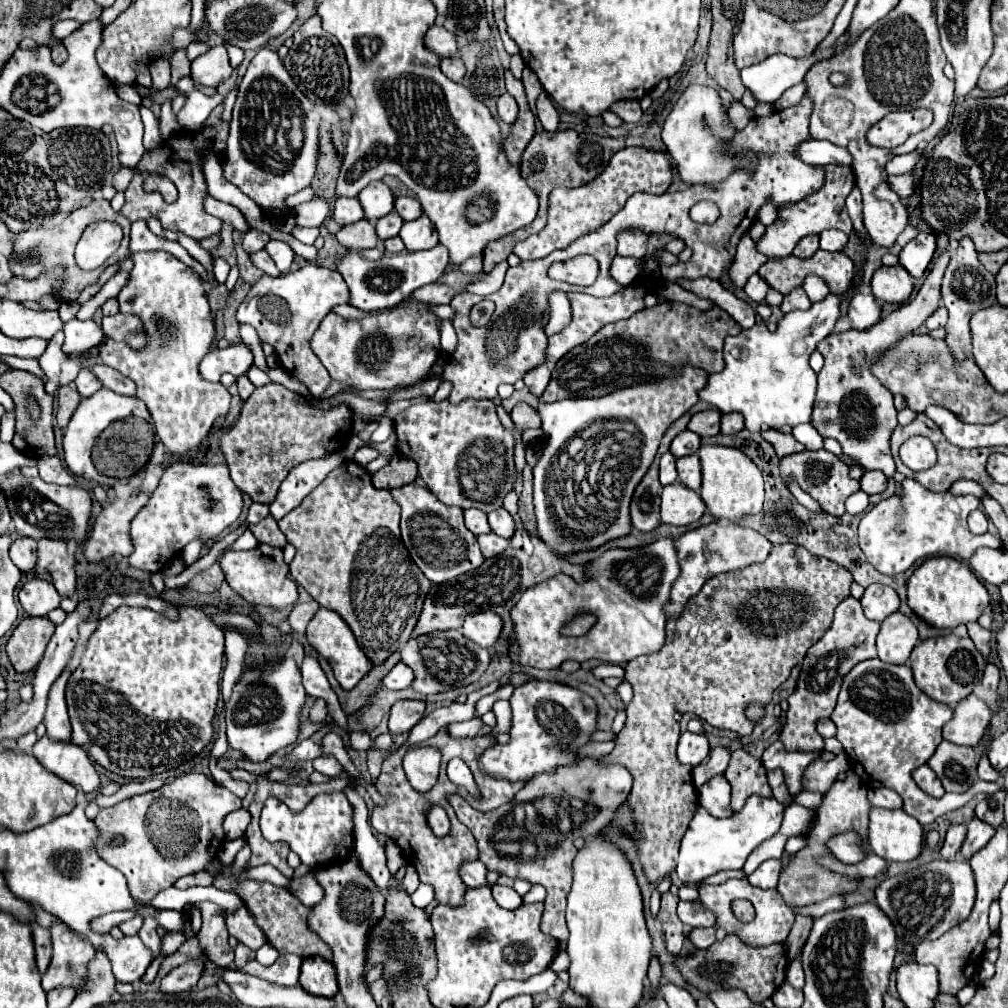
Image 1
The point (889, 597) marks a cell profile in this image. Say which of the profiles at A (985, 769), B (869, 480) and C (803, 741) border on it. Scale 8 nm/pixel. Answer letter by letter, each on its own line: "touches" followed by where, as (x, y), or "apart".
A: apart
B: apart
C: touches (865, 614)

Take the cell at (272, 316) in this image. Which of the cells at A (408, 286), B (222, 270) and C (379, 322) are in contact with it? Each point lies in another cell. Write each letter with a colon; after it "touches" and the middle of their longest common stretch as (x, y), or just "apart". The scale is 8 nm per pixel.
A: touches (344, 282)
B: apart
C: touches (313, 350)

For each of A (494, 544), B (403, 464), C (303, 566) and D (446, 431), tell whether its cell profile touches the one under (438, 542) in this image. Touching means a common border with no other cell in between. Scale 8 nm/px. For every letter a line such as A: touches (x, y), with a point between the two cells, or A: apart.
A: touches (479, 547)
B: touches (402, 485)
C: touches (402, 539)
D: touches (443, 502)

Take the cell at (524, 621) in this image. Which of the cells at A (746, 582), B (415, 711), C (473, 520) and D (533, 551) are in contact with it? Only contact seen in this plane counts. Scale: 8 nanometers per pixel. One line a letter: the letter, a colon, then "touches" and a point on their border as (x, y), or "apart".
A: touches (653, 652)
B: apart
C: apart
D: touches (516, 603)

